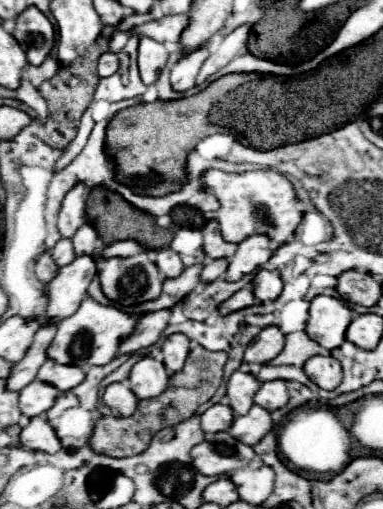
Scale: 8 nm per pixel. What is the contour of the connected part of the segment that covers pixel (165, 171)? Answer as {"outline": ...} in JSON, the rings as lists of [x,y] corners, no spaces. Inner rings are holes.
{"outline":[[[229,74],[189,98],[181,98],[171,104],[157,100],[117,112],[107,124],[109,130],[105,138],[105,150],[117,166],[117,178],[141,196],[165,196],[179,190],[185,180],[187,152],[191,152],[199,140],[221,132],[221,126],[213,126],[207,118],[211,110],[211,92],[217,92],[219,98],[223,98],[243,82],[247,82],[243,74]]]}

